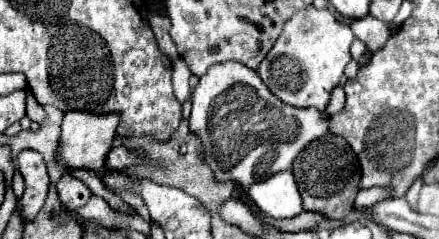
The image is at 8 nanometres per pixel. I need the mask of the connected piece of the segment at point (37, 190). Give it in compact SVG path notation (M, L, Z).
M24 150L16 158L16 166L26 182L26 190L24 190L22 198L18 200L18 206L22 210L22 216L26 220L32 220L40 212L40 208L44 206L44 200L48 196L50 178L46 172L46 164L44 164L42 154L38 154L34 150Z

